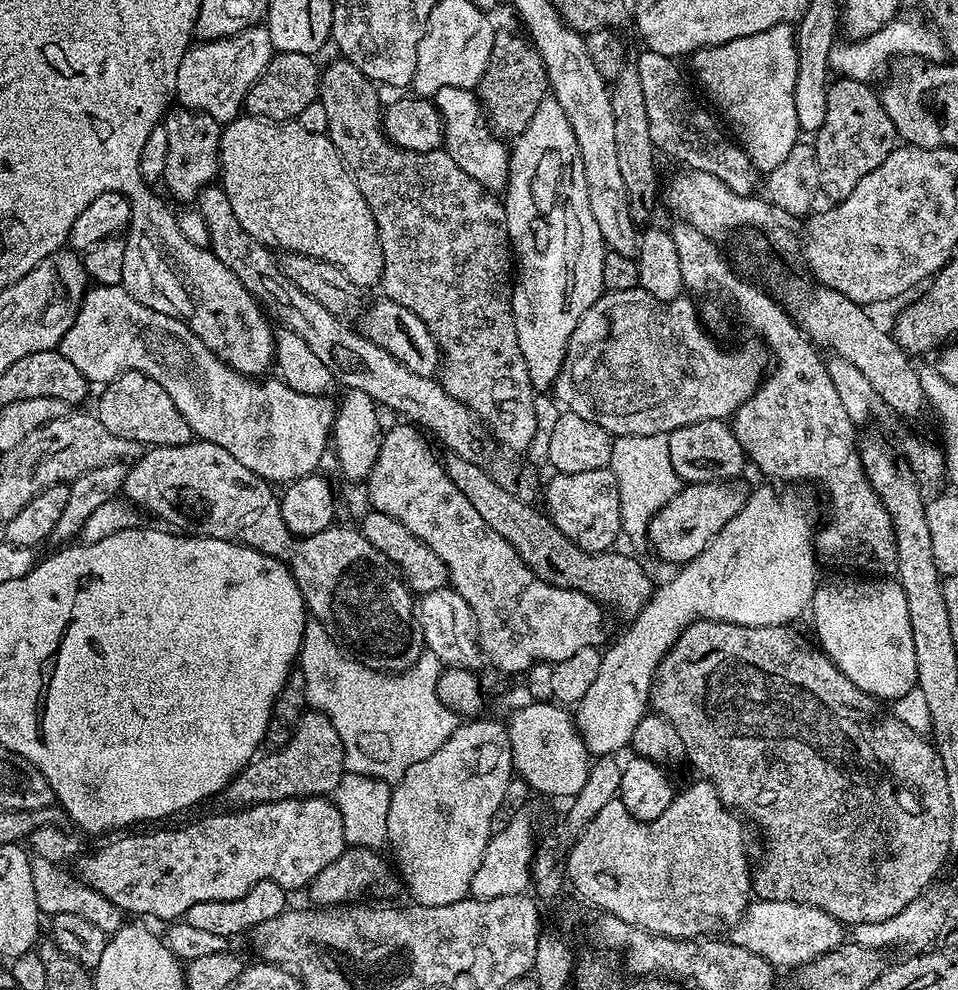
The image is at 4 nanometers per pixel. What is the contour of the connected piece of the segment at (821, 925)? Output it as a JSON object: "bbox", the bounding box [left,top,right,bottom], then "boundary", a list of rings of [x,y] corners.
{"bbox":[730,900,845,970],"boundary":[[[756,900],[749,903],[740,921],[730,932],[732,943],[750,950],[750,954],[758,954],[758,958],[770,962],[780,970],[799,969],[800,965],[808,964],[814,958],[839,948],[845,936],[845,925],[826,914],[826,910],[789,900]]]}

